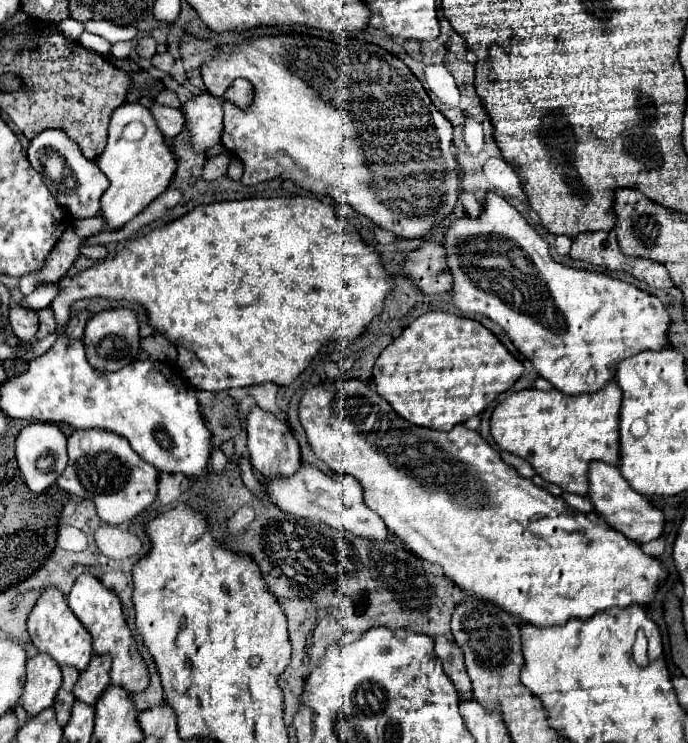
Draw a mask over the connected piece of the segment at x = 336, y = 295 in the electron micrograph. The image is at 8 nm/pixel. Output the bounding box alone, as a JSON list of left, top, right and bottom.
[51,197,393,391]

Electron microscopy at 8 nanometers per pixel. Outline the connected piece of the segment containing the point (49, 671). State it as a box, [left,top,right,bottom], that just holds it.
[21,653,61,717]

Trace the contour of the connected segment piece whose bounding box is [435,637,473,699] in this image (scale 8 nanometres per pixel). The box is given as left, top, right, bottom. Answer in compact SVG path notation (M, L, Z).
M443 637L435 639L435 653L443 661L443 671L453 681L459 697L461 699L471 699L471 695L473 695L471 679L465 671L463 657L461 657L461 651L457 649L457 645L449 639L443 639Z

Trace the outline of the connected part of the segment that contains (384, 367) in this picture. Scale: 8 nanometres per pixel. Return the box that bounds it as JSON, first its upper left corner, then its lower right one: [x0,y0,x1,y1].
[373,311,523,431]

